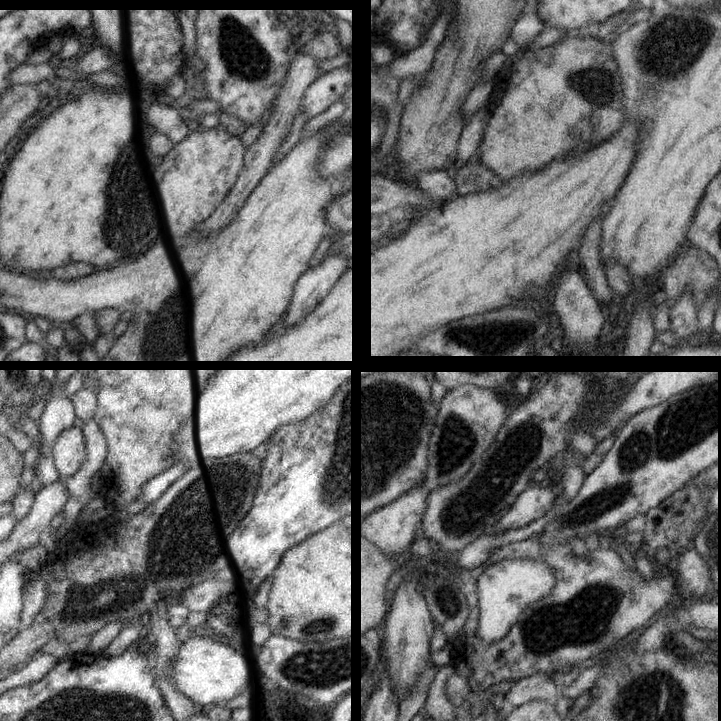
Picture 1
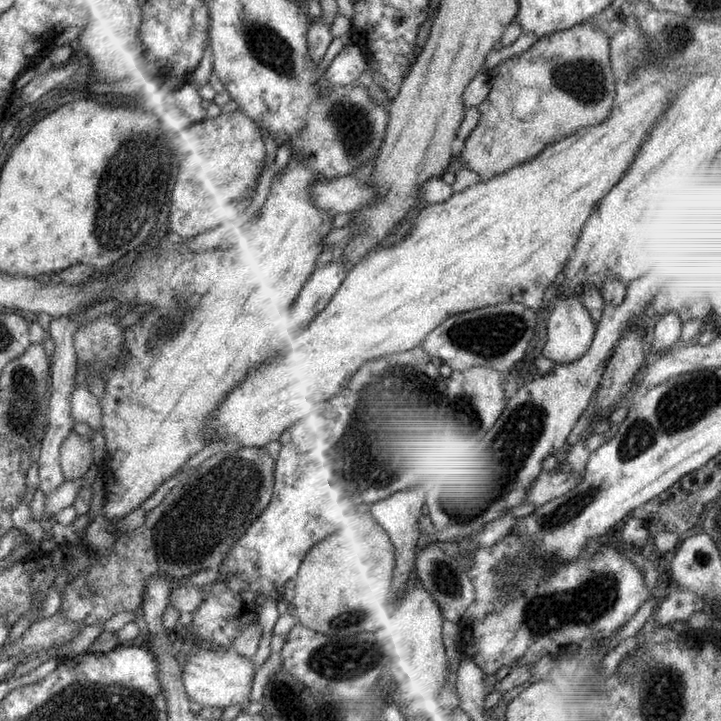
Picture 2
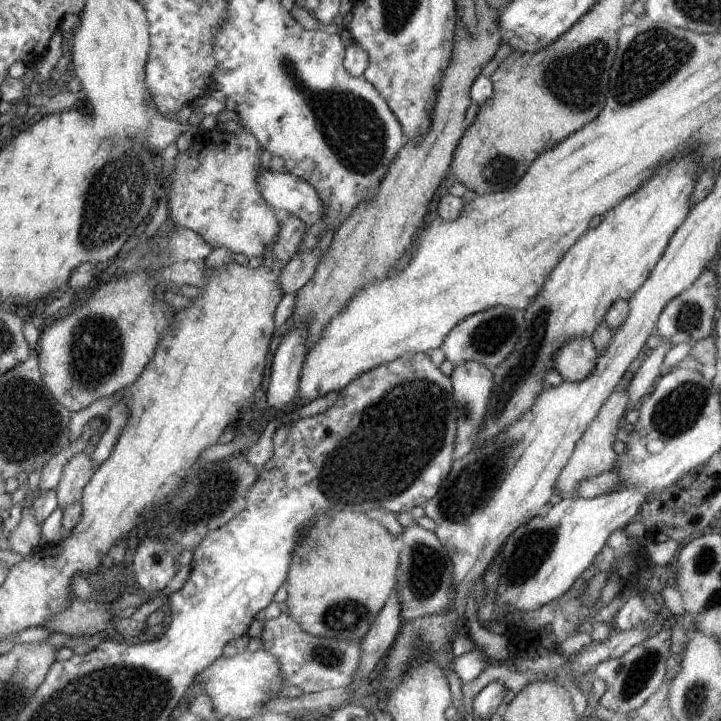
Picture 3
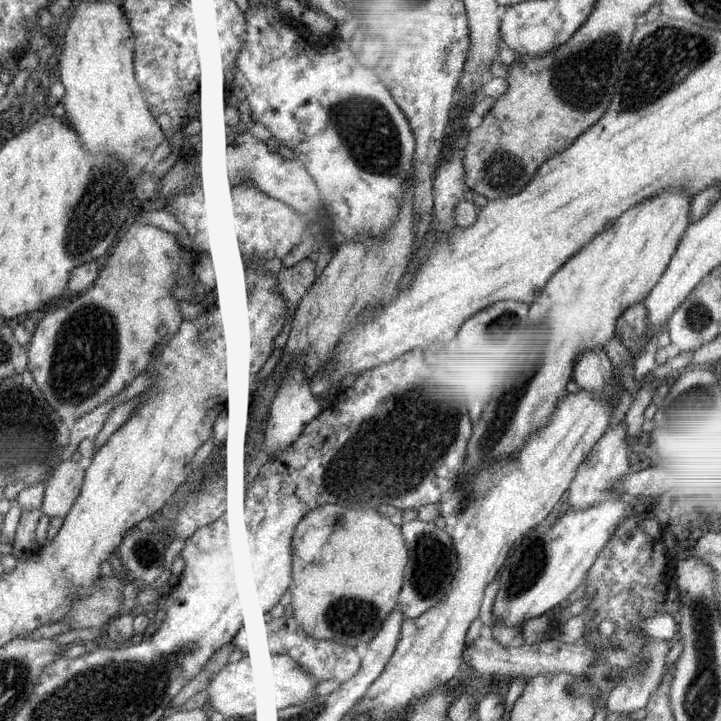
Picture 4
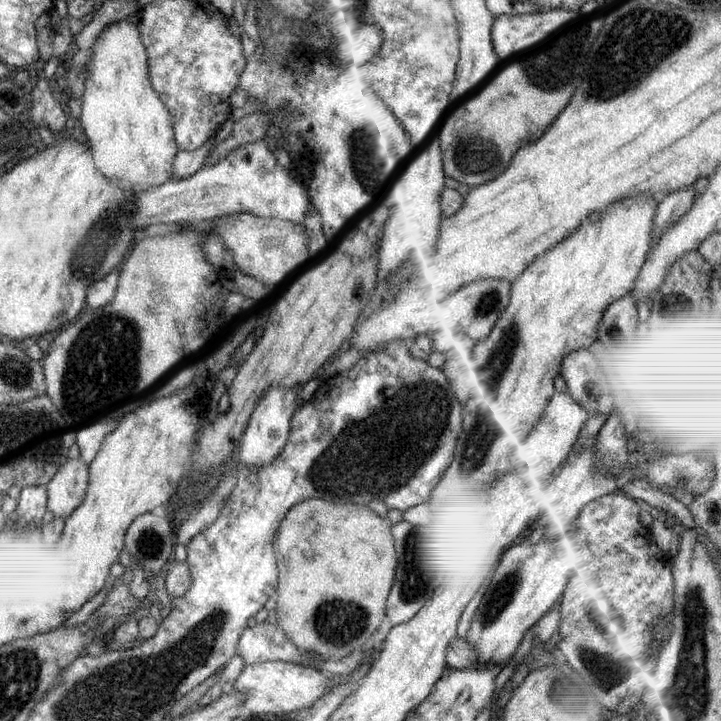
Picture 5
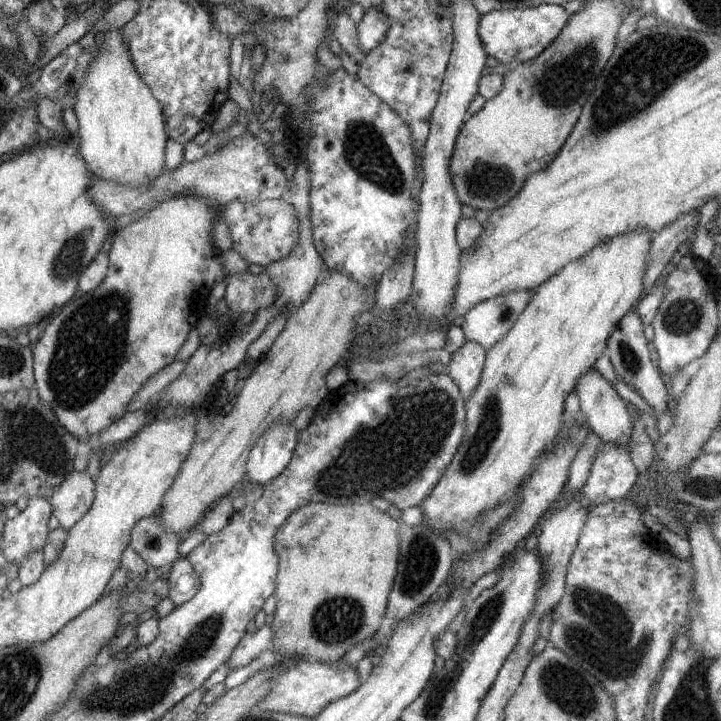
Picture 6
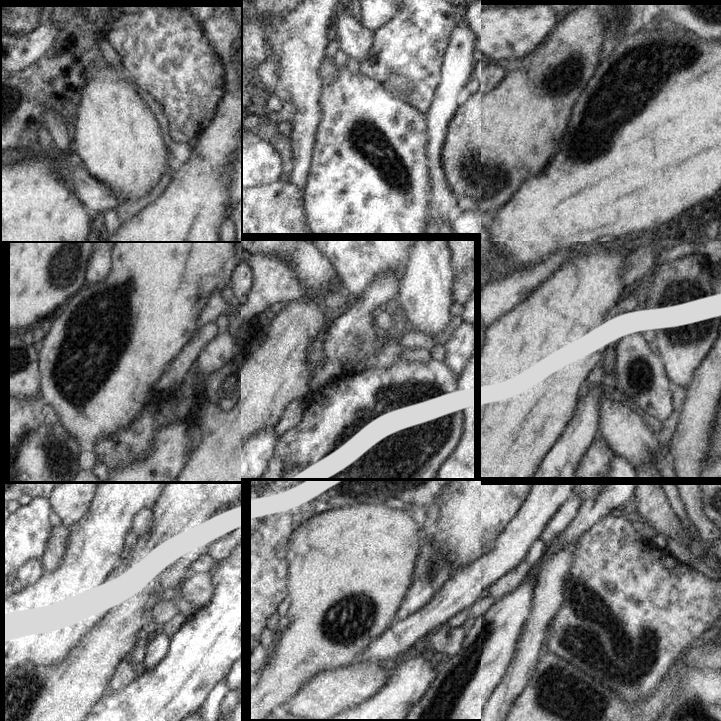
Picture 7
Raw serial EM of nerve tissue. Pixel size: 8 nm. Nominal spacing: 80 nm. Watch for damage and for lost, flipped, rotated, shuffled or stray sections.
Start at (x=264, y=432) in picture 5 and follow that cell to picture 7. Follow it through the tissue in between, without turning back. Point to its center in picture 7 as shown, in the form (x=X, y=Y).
(x=255, y=456)

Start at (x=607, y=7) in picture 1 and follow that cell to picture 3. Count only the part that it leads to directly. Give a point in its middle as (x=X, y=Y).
(x=533, y=21)

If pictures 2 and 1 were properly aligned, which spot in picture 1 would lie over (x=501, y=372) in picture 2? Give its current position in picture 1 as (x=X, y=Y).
(x=495, y=389)

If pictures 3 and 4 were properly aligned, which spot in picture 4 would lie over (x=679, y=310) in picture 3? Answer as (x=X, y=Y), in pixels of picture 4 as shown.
(x=692, y=309)

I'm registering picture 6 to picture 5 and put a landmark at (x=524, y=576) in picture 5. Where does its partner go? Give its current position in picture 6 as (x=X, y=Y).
(x=524, y=573)

